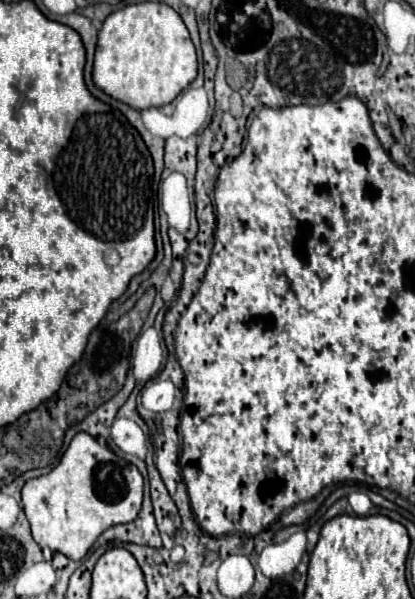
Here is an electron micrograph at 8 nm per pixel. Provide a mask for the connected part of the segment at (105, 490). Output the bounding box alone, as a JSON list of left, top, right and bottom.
[23,432,143,560]

